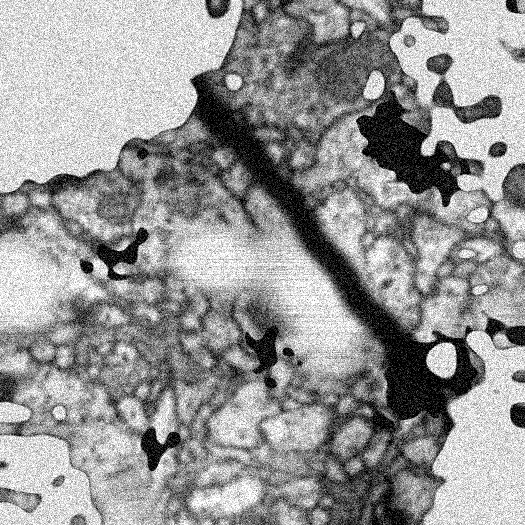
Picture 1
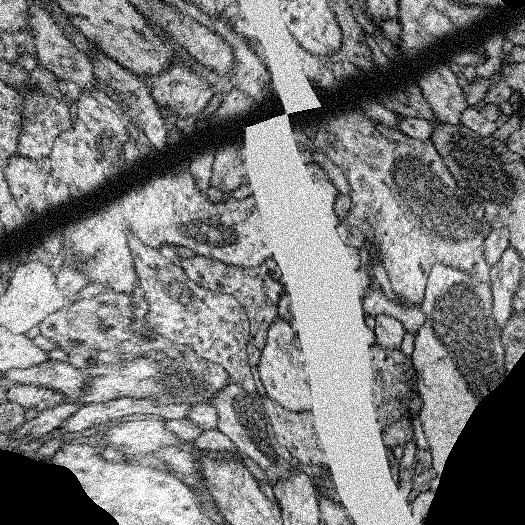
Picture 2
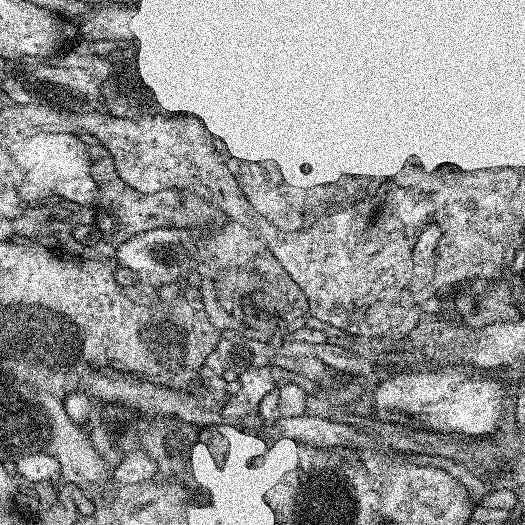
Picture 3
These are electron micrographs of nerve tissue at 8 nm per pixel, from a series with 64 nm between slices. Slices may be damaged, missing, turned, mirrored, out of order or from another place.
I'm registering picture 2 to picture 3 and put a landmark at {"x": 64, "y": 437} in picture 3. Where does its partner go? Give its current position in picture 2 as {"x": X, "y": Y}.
{"x": 445, "y": 126}

